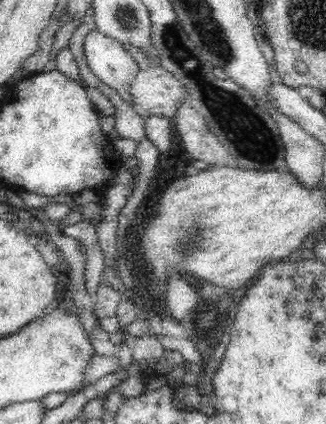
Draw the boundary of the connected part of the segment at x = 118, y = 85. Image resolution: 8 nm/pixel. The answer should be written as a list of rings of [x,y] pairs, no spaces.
[[[94,29],[84,39],[84,57],[90,72],[130,104],[129,88],[140,69],[123,45]]]

